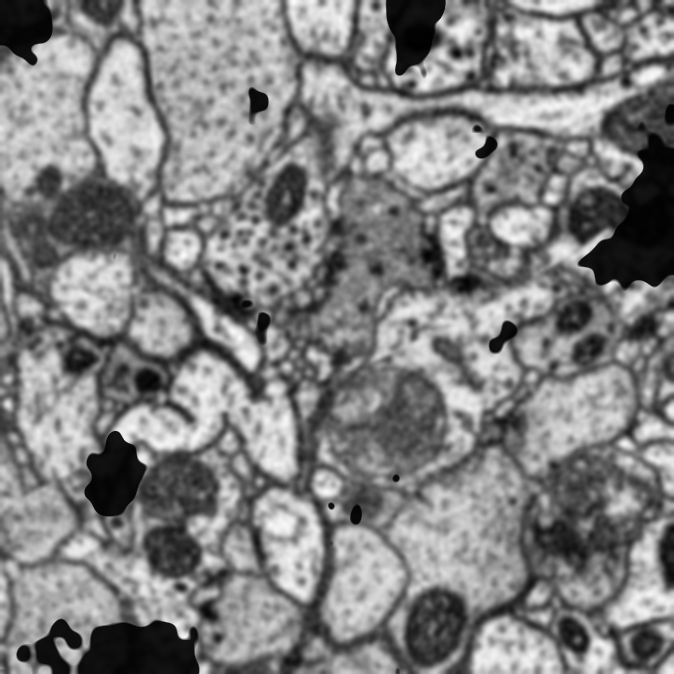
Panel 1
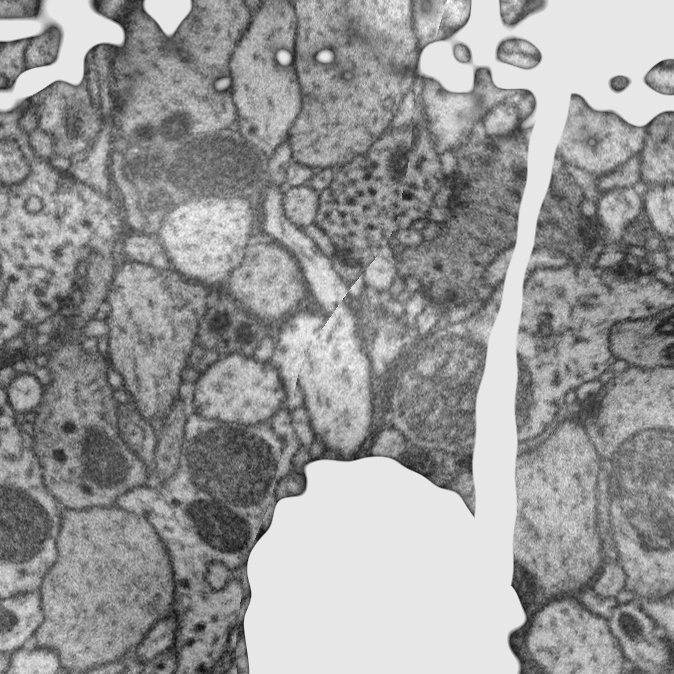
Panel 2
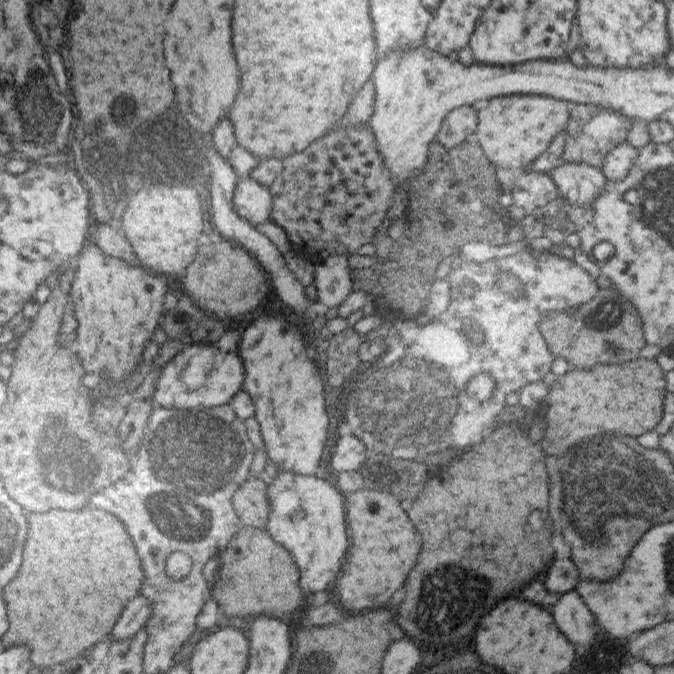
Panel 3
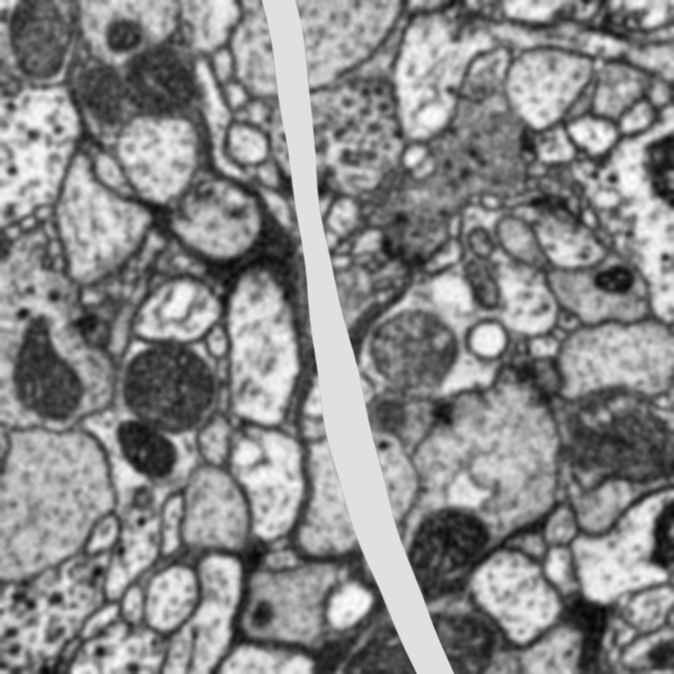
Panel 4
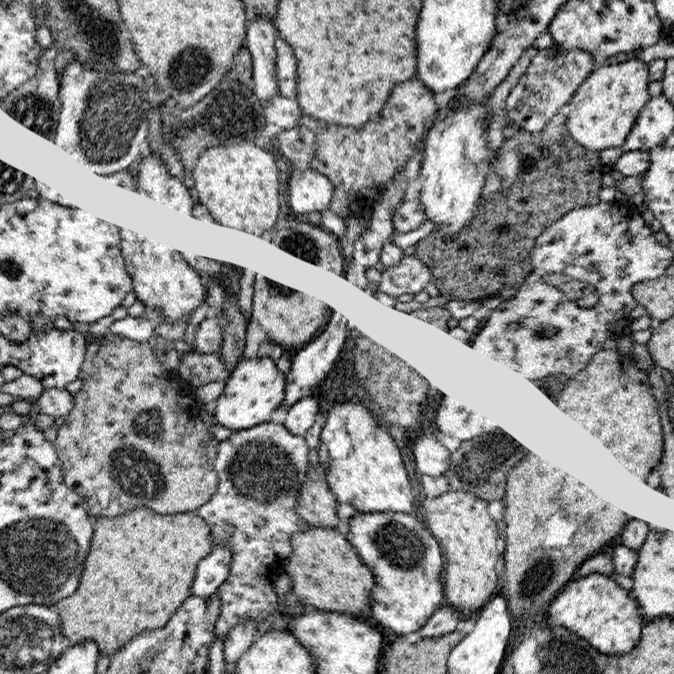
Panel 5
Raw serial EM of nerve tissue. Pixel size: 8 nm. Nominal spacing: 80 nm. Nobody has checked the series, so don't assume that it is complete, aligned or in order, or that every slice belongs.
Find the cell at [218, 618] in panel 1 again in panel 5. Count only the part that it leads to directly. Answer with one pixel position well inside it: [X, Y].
[330, 574]

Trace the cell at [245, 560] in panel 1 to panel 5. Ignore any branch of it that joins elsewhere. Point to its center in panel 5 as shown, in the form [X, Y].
[316, 504]

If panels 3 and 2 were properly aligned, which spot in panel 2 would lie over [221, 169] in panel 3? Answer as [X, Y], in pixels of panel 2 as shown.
[275, 178]

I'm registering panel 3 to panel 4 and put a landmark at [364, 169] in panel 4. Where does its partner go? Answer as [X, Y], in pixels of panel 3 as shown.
[346, 227]

